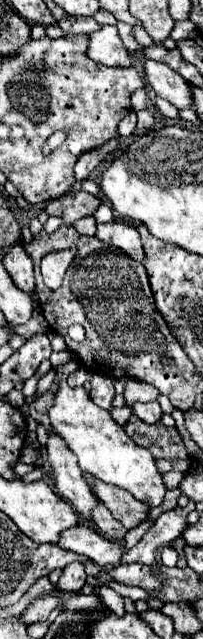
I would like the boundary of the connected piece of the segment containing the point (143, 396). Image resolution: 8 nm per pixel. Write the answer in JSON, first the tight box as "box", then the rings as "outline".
{"box":[125,379,159,405],"outline":[[[129,379],[127,381],[127,387],[125,387],[125,401],[127,405],[135,403],[135,401],[155,401],[159,397],[159,389],[155,389],[153,385],[149,383],[143,383],[139,379]]]}

